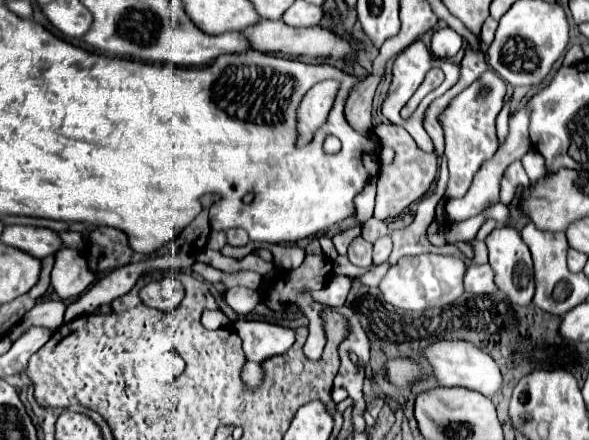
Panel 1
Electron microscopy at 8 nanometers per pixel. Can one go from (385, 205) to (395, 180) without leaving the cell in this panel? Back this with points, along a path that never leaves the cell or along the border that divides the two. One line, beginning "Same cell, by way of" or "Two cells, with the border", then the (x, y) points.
Same cell, by way of (388, 187)

